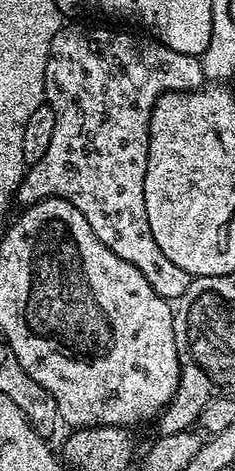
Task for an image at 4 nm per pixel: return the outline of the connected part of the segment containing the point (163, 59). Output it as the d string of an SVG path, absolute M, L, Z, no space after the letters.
M60 26L57 37L49 49L45 65L46 102L55 110L53 137L49 140L49 153L41 161L30 164L23 172L19 183L18 198L38 201L44 197L54 197L69 201L89 221L93 233L117 257L137 265L145 279L162 299L178 301L189 289L193 276L185 273L178 265L173 265L149 229L145 213L145 169L149 157L149 121L151 110L159 96L167 91L193 91L204 86L203 67L200 56L177 53L165 44L146 34L130 35L127 31L110 31L107 27L67 27Z

